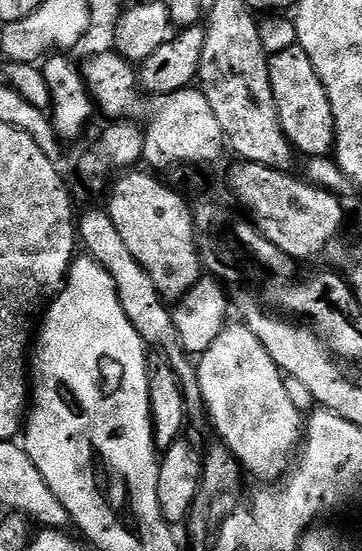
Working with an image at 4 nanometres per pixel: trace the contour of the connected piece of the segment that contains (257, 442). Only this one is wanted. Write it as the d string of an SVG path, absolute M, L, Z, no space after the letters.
M230 323L215 338L215 342L207 351L201 353L195 364L197 381L201 391L201 402L204 411L209 412L209 420L215 431L221 435L220 443L228 448L238 464L246 473L249 472L257 482L276 482L289 471L291 461L303 440L303 412L297 409L295 401L289 397L286 377L280 368L267 354L263 342L255 338L248 323Z

